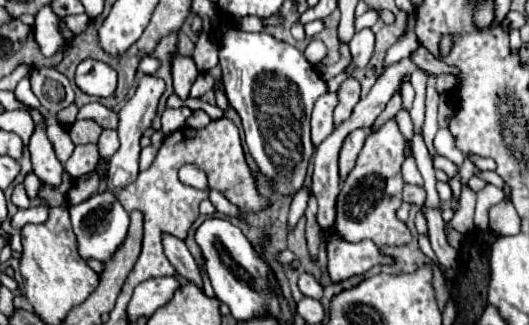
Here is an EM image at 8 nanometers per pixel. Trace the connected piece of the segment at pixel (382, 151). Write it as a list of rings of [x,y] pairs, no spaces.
[[[389,119],[379,131],[367,135],[367,141],[357,157],[353,171],[341,185],[341,193],[337,197],[337,219],[335,219],[335,233],[349,241],[359,243],[363,239],[373,241],[377,247],[393,247],[393,245],[407,245],[411,241],[411,231],[403,221],[397,219],[397,209],[401,205],[401,191],[403,191],[403,177],[401,177],[401,163],[405,159],[405,139],[395,123]]]

